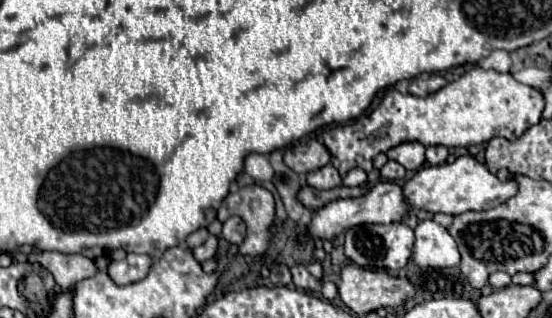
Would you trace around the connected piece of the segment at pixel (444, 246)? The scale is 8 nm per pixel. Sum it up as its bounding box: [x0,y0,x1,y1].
[411,219,461,267]

